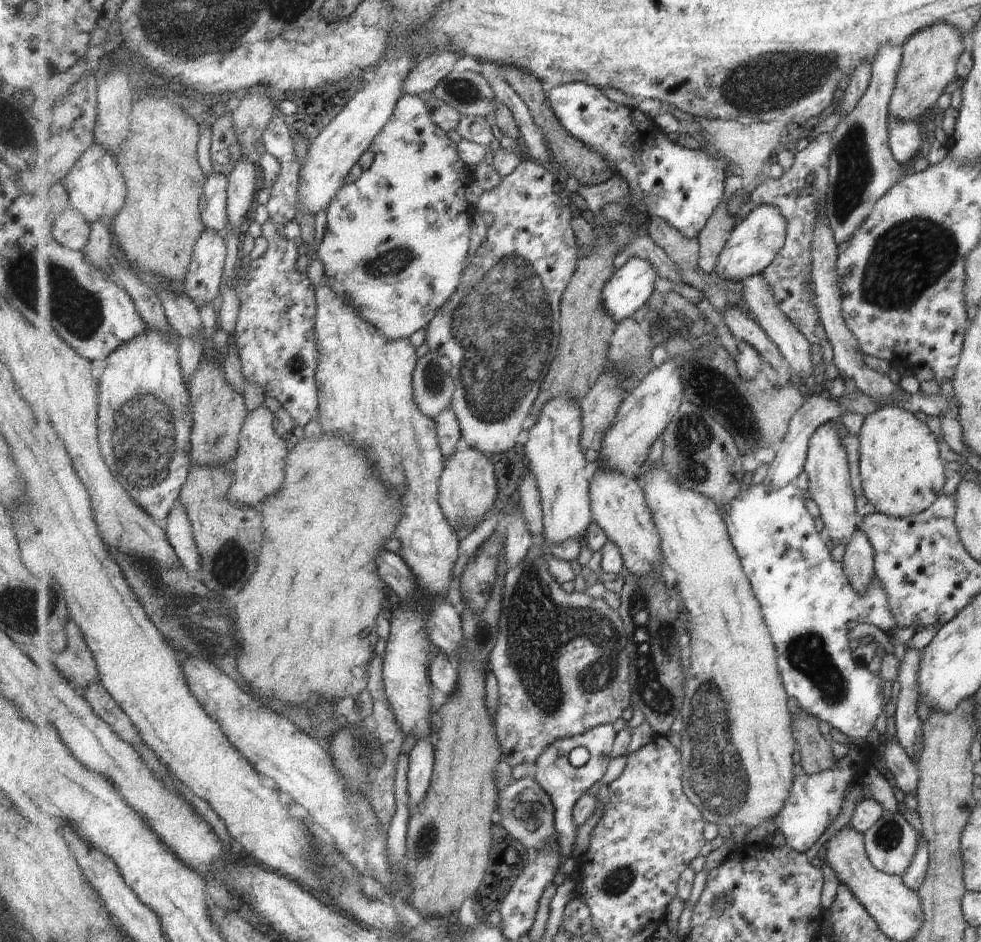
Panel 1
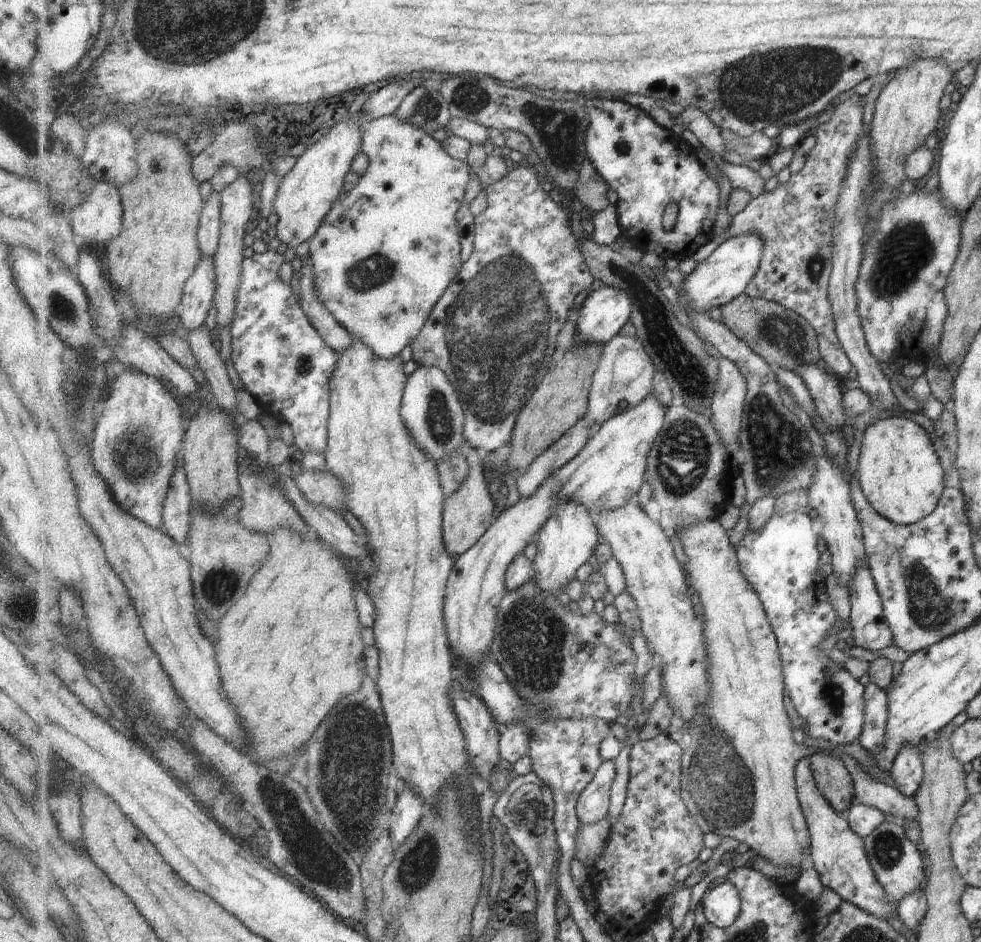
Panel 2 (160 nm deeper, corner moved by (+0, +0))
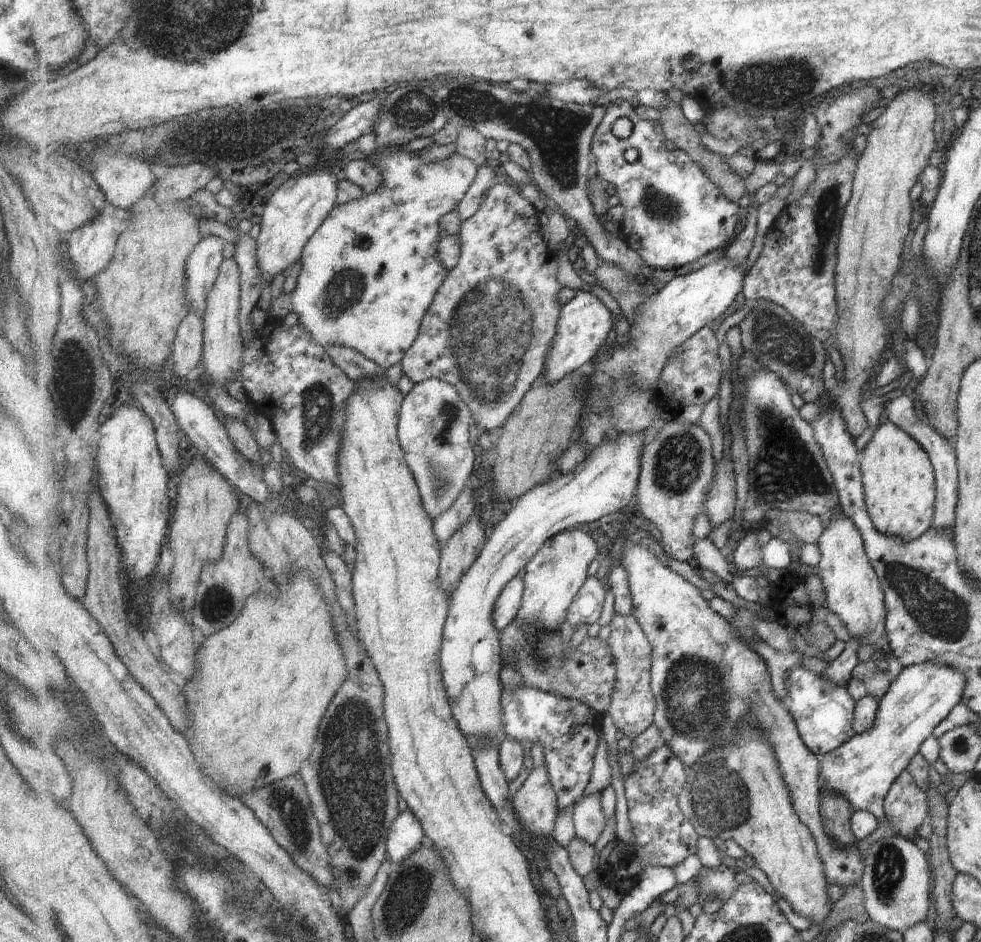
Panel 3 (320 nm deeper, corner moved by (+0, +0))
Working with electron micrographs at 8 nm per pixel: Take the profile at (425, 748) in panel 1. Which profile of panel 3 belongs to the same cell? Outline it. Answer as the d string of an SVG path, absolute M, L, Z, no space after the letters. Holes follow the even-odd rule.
M411 810L401 812L397 821L392 825L386 842L388 860L396 865L407 860L407 856L419 850L419 846L424 841L425 832L419 823L419 818Z

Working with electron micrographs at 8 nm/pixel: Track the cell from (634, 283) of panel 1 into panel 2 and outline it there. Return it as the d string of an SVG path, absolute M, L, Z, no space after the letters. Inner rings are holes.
M605 285L583 300L577 334L585 344L607 344L631 320L632 312L633 300L627 290Z

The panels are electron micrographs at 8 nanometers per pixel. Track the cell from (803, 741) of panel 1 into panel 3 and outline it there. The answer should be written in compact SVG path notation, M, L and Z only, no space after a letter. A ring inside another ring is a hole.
M821 790L820 810L824 816L825 830L832 836L833 842L845 848L856 844L851 830L852 804L847 798L831 790Z

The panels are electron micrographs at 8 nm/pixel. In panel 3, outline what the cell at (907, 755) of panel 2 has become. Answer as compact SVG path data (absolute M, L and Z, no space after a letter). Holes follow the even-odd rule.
M907 770L895 778L884 799L883 810L889 822L888 833L913 843L918 837L915 830L926 819L927 807L924 793L913 782Z

